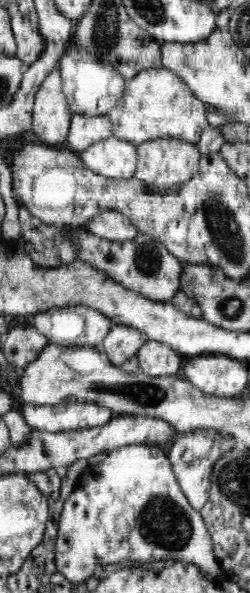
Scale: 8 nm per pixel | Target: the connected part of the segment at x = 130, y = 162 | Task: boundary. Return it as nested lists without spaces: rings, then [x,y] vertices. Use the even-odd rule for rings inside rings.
[[[114,135],[92,143],[78,155],[90,170],[112,179],[134,177],[137,167],[137,146]]]

